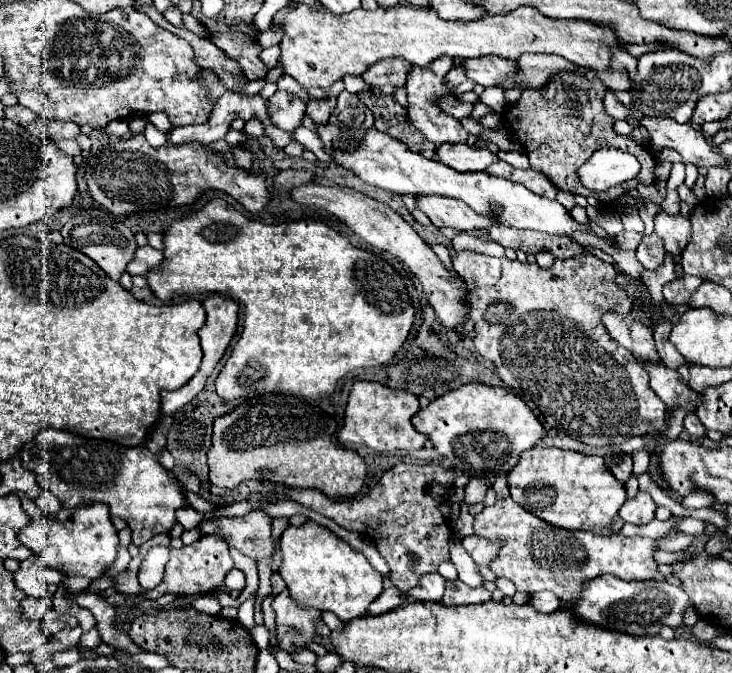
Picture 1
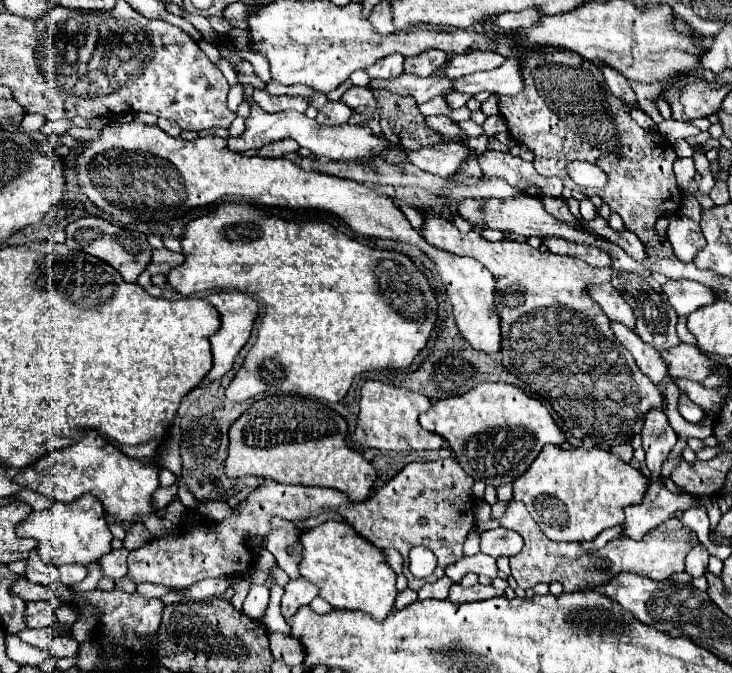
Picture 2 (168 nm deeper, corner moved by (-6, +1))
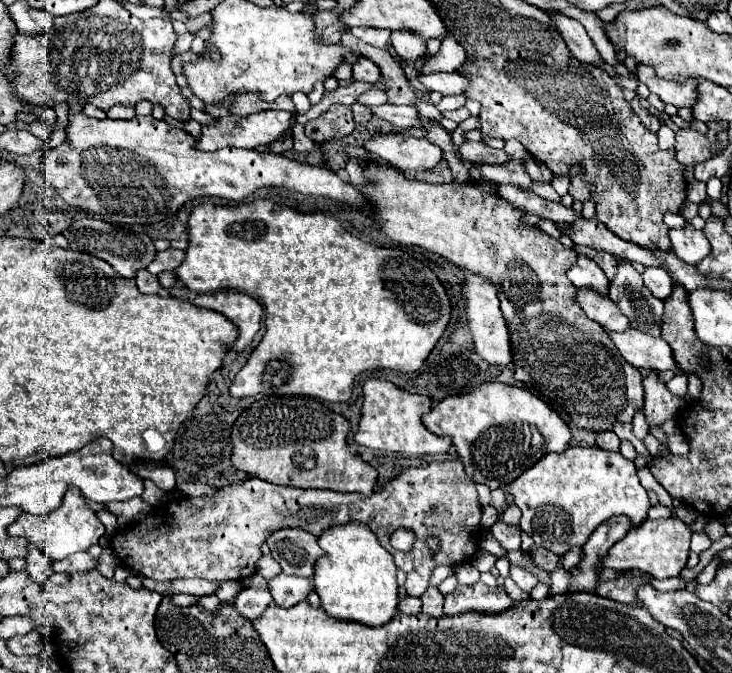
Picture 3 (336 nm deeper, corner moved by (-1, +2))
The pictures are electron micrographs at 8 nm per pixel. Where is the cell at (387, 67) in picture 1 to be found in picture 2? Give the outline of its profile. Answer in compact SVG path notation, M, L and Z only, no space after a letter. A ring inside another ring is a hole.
M390 54L390 56L384 56L380 58L378 62L374 62L366 74L370 78L380 78L380 80L390 80L390 78L398 78L404 68L402 68L402 62L404 62L404 56L400 54Z

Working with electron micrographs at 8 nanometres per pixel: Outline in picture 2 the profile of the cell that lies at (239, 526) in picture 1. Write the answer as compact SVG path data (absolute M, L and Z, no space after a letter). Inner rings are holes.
M274 518L270 534L264 538L266 540L266 550L274 554L278 566L290 578L298 578L300 576L298 574L298 564L302 560L300 534L302 534L302 530L294 522L282 520L282 518Z

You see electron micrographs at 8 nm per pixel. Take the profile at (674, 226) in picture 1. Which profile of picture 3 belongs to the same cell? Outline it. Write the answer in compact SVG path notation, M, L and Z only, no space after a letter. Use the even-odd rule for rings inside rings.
M685 225L683 229L669 229L669 237L673 253L687 263L699 263L711 249L703 231L697 231L691 225Z

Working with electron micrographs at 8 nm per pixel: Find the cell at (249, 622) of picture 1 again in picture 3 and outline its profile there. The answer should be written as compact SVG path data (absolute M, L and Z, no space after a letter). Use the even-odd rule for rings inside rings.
M247 587L247 589L241 589L239 595L235 597L235 607L243 617L247 617L251 621L251 619L259 619L271 601L273 601L273 597L267 589Z

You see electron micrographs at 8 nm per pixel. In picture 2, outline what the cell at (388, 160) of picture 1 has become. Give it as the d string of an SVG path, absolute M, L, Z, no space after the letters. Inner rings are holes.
M252 104L250 108L250 116L244 120L246 130L242 132L242 136L238 138L228 138L228 150L232 152L246 152L252 148L262 148L264 144L276 142L276 140L284 140L284 138L292 138L296 140L302 148L308 148L314 156L318 158L326 158L326 160L362 160L362 162L370 162L374 156L382 156L388 162L400 164L406 160L406 154L402 150L398 150L398 146L374 136L368 128L364 126L350 126L350 124L342 124L342 126L322 126L316 120L298 114L296 110L286 110L286 112L264 112L260 106Z

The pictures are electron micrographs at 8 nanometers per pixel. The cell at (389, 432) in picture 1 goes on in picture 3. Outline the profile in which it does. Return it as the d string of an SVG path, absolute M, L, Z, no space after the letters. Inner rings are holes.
M367 379L363 385L361 421L353 439L369 449L399 451L409 457L425 453L445 453L451 445L451 439L433 435L423 427L421 415L427 411L431 411L431 399L427 395L413 395L383 379Z

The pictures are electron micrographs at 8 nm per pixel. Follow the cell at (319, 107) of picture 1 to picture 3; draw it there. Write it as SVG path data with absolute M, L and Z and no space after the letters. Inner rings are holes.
M333 105L329 111L319 115L317 119L311 119L305 125L305 135L313 139L315 143L331 141L331 139L341 139L349 135L355 127L351 107L347 105Z

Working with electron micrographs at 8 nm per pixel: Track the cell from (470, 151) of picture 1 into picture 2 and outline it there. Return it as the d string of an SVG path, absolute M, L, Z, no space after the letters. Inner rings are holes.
M440 142L440 144L436 144L436 146L426 146L426 148L420 148L420 150L406 150L406 148L402 148L404 152L406 152L406 158L414 164L414 166L418 166L420 170L426 170L426 172L430 172L430 174L436 174L436 176L450 176L450 174L454 174L454 172L458 172L460 170L460 164L466 160L466 156L468 156L468 148L466 148L466 144L462 144L462 142Z

